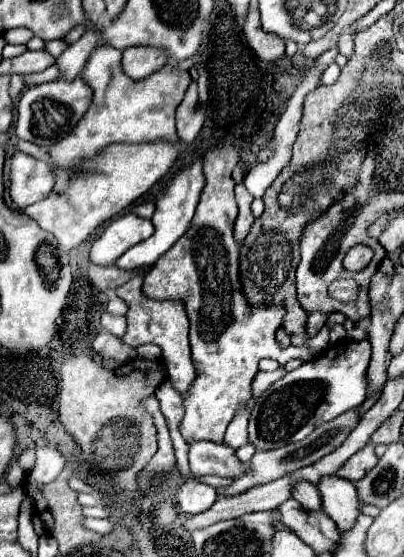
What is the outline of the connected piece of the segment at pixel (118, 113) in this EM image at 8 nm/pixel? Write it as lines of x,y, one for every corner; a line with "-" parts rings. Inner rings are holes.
103,45
91,55
91,61
85,65
83,75
85,83
93,89
93,105
77,123
77,129
69,137
61,139
57,145
49,147
49,153
55,165
73,167
79,159
95,157
103,145
109,143
145,143
145,141
177,141
175,131
175,109
183,101
183,95
191,83
189,71
181,71
175,65
167,63
159,71
151,73
142,81
127,77
121,69
121,51
109,45

